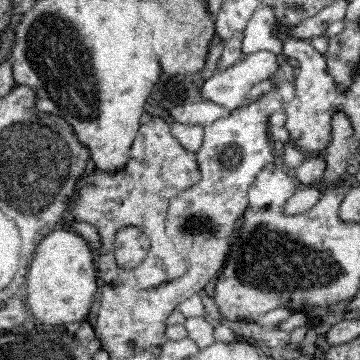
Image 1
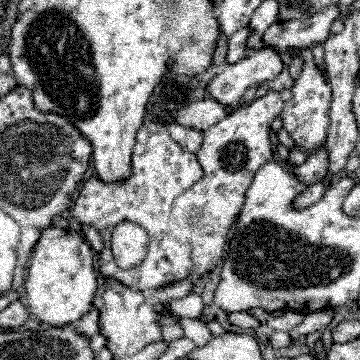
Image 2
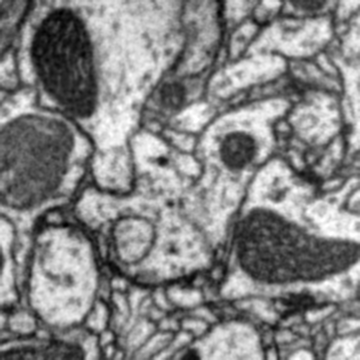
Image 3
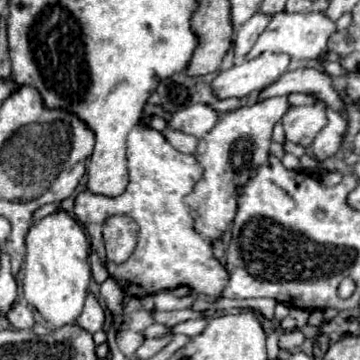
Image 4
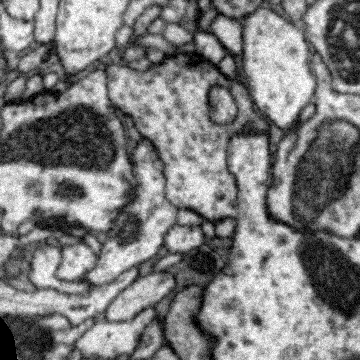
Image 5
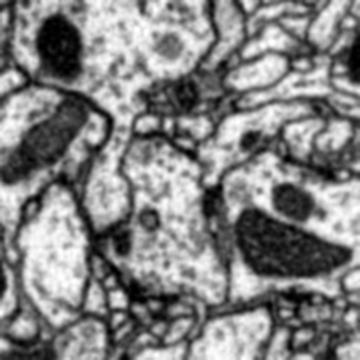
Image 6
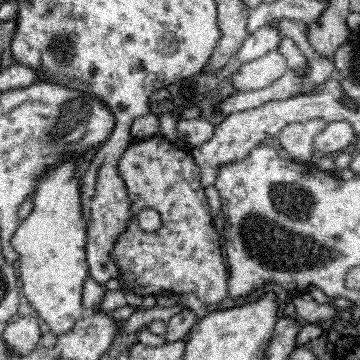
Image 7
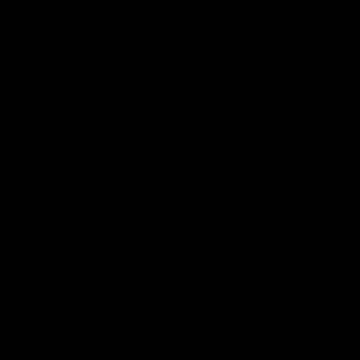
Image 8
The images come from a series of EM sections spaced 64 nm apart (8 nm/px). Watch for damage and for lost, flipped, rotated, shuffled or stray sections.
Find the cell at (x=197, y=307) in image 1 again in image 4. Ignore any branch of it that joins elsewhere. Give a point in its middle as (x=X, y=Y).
(x=166, y=302)

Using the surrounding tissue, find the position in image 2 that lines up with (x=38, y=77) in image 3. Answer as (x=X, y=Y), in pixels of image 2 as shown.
(x=34, y=77)

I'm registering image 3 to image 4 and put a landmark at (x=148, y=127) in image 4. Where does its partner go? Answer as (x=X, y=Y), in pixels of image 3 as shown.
(x=149, y=133)

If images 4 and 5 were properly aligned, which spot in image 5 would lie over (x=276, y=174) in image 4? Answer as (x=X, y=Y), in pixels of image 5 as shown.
(x=91, y=213)

